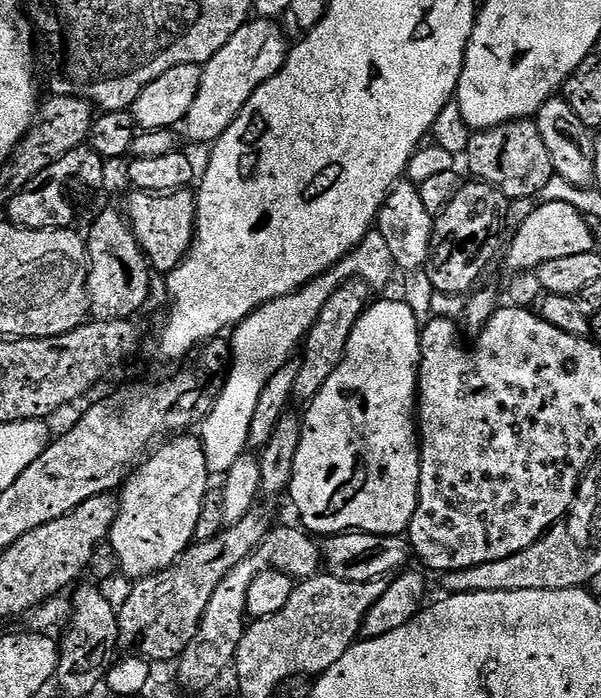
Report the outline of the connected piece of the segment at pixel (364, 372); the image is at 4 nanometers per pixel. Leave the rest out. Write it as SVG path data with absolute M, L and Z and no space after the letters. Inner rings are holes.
M396 298L396 300L380 300L369 303L368 307L364 309L364 313L358 318L358 322L354 326L354 330L350 334L350 342L344 351L344 357L340 359L339 366L334 370L334 374L330 374L330 378L326 378L326 386L322 386L322 390L318 390L318 394L307 405L308 408L302 412L302 427L300 433L302 434L302 442L298 446L298 458L294 458L294 474L292 475L292 487L290 489L290 497L292 496L292 504L296 507L296 512L300 515L299 523L303 525L309 533L315 534L320 538L327 538L335 536L341 532L351 532L353 530L358 532L373 532L379 536L398 536L407 533L408 523L414 518L416 513L416 503L418 502L418 494L420 493L420 438L418 435L418 373L420 370L420 330L422 324L417 320L414 310L410 310L410 306L406 306L403 299Z

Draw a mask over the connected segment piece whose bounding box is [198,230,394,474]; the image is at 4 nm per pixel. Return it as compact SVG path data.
M373 230L369 232L366 238L362 238L362 242L357 248L352 249L348 256L343 256L331 270L323 272L317 280L311 280L304 287L297 288L295 292L274 298L260 308L255 308L241 324L236 325L230 336L232 359L224 389L214 406L214 410L210 410L210 414L198 428L198 435L204 447L209 473L227 474L230 466L234 466L234 462L238 462L238 458L245 455L246 449L249 447L250 422L254 419L254 410L258 407L258 398L262 395L266 382L276 371L289 363L291 356L288 355L291 354L292 350L294 352L301 347L304 337L308 335L310 326L314 326L318 314L322 314L322 306L326 306L326 298L330 298L330 294L334 294L334 290L341 284L357 278L363 280L369 289L376 290L391 278L392 272L394 273L394 265L390 256L390 246L386 246L386 238L382 238L380 232Z

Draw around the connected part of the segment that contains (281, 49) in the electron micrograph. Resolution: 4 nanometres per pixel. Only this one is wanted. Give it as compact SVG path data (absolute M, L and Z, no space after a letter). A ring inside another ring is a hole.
M249 19L247 24L242 25L232 35L230 42L226 42L226 46L222 46L222 50L218 50L218 54L214 54L214 58L210 58L208 63L203 65L204 73L198 86L198 98L194 98L194 106L190 106L182 121L185 137L188 135L196 144L211 145L234 122L242 106L250 102L254 90L258 90L260 84L265 84L270 78L274 78L274 74L280 72L285 58L288 57L290 44L289 41L284 41L284 32L278 24L275 19Z

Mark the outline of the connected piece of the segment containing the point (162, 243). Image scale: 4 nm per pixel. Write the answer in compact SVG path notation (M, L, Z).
M191 187L173 192L129 191L126 219L153 273L173 272L188 255L196 236L196 192Z

